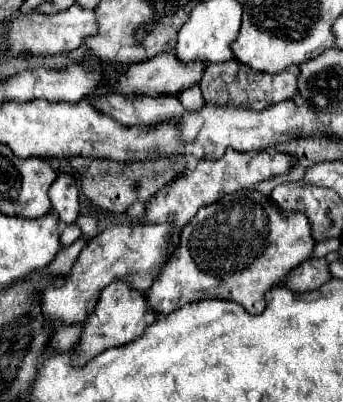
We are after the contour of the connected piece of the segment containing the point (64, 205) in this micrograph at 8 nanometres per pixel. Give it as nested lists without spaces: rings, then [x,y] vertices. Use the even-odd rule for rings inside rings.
[[[59,172],[55,184],[49,188],[49,200],[61,222],[71,224],[79,216],[79,186],[75,176]]]

